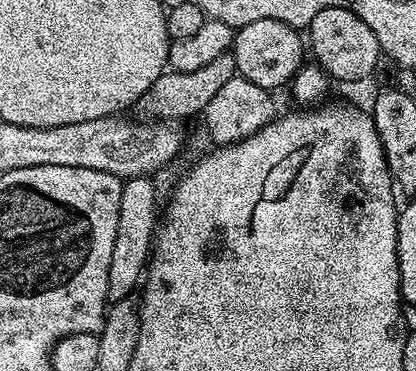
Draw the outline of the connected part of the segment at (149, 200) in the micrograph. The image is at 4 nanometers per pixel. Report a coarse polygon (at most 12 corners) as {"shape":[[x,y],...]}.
{"shape":[[152,176],[123,181],[108,299],[137,291],[158,227]]}

